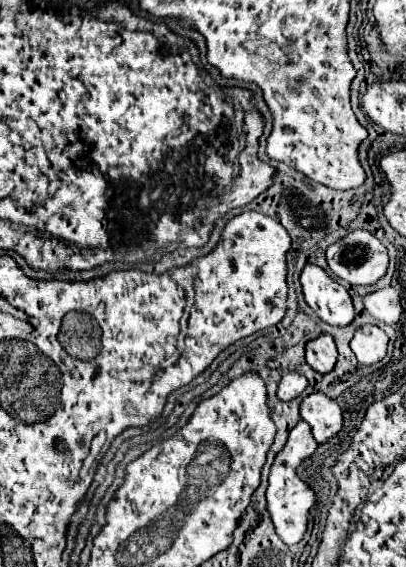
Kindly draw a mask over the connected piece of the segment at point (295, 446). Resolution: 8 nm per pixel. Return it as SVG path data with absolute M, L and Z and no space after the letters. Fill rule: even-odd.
M299 421L295 429L289 433L289 439L283 447L283 451L275 457L269 473L269 487L267 487L267 509L271 513L271 519L275 523L277 535L283 537L287 545L297 545L303 539L303 533L307 529L309 521L309 509L315 503L315 491L297 475L297 467L309 459L319 443L315 443L311 427L305 421Z

